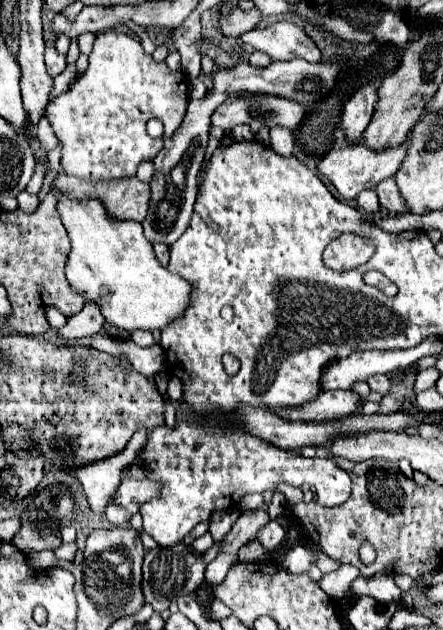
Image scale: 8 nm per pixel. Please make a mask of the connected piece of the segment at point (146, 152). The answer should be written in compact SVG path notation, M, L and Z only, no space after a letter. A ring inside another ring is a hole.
M107 30L99 32L95 36L95 46L93 52L89 54L89 66L87 70L75 80L75 84L63 92L55 102L47 106L47 120L63 144L63 156L61 156L61 166L65 174L69 176L79 176L83 180L113 180L113 178L127 178L135 176L135 170L139 162L143 160L153 160L157 152L163 148L163 142L173 136L177 126L183 120L185 108L187 108L187 90L189 90L189 80L185 78L183 72L171 72L165 62L155 62L151 56L147 56L141 48L141 44L117 30ZM157 118L163 122L165 132L161 138L151 138L145 132L145 124Z

